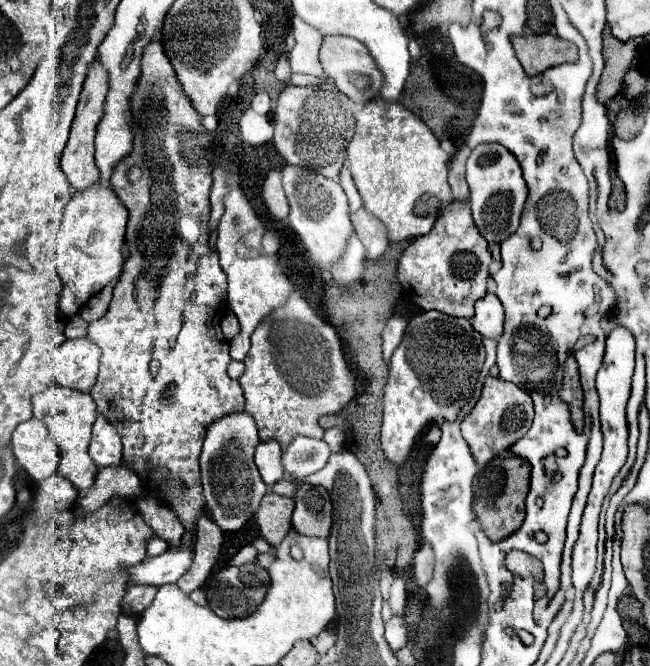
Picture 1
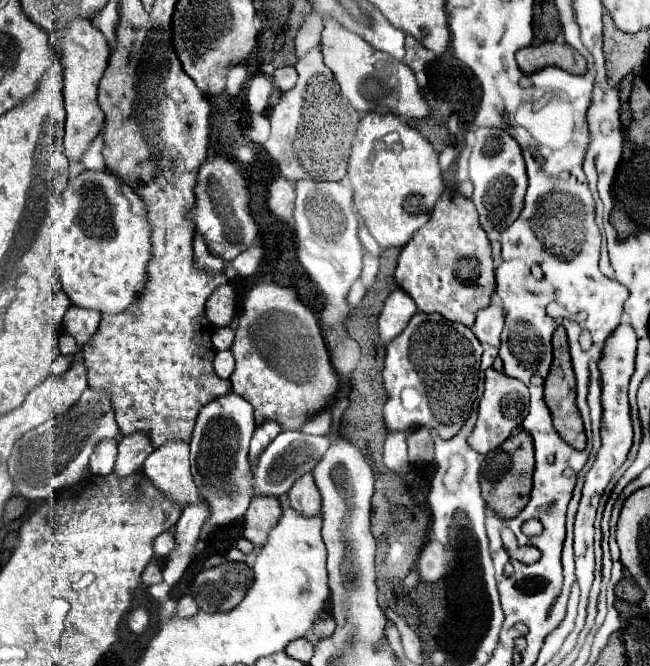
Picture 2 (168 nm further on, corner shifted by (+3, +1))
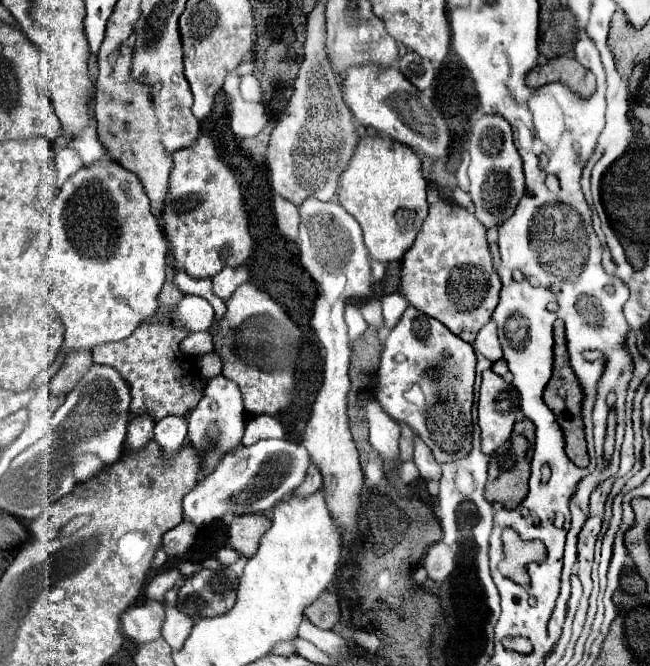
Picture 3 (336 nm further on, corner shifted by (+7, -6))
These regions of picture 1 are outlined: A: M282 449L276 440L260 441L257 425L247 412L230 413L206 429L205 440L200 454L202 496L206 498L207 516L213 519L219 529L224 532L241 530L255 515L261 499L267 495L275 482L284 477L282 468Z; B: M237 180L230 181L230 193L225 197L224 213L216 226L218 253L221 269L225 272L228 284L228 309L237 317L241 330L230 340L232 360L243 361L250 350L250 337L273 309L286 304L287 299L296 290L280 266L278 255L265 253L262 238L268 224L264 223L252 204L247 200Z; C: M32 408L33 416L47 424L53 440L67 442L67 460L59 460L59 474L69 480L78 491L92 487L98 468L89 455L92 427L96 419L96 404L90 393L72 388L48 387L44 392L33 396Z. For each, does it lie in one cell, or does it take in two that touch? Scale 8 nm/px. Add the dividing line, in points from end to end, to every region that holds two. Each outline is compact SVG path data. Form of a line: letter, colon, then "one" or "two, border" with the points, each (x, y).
A: two, border (260, 441), (256, 445), (253, 461), (260, 478), (270, 488)
B: one
C: one

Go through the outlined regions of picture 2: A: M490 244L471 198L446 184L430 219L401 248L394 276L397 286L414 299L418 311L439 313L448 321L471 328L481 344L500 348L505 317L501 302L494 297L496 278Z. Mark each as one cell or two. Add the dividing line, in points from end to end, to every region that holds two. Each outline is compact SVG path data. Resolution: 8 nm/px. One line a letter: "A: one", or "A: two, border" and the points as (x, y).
A: two, border (494, 297), (487, 306), (483, 307), (475, 315), (471, 328)

